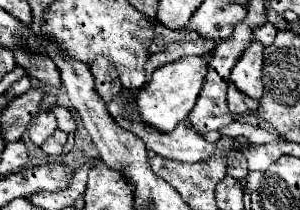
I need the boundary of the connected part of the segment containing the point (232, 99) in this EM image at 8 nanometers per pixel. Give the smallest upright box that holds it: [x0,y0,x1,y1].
[227,81,259,115]

